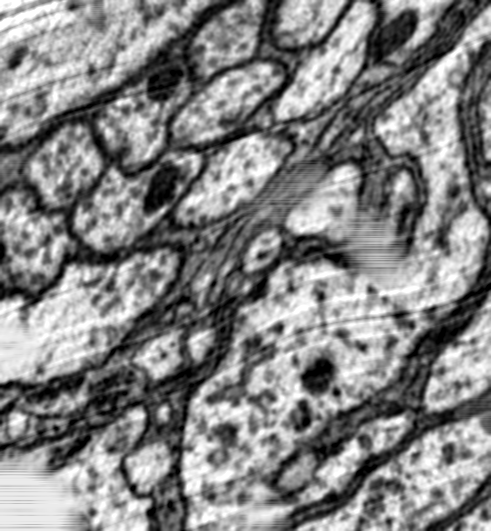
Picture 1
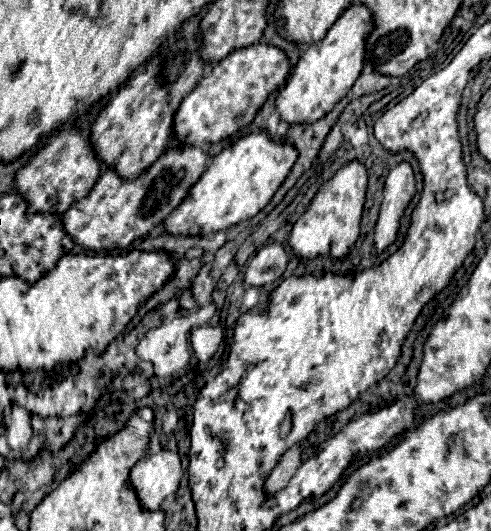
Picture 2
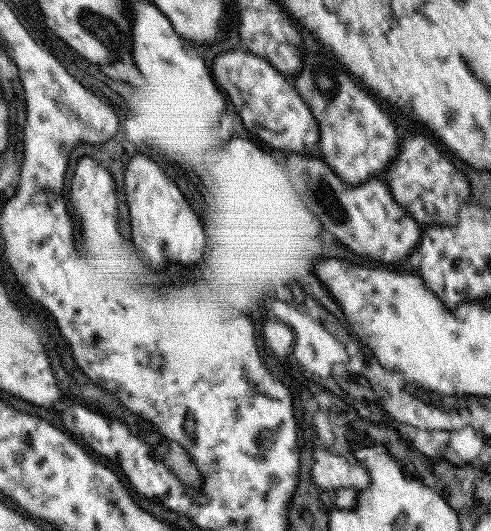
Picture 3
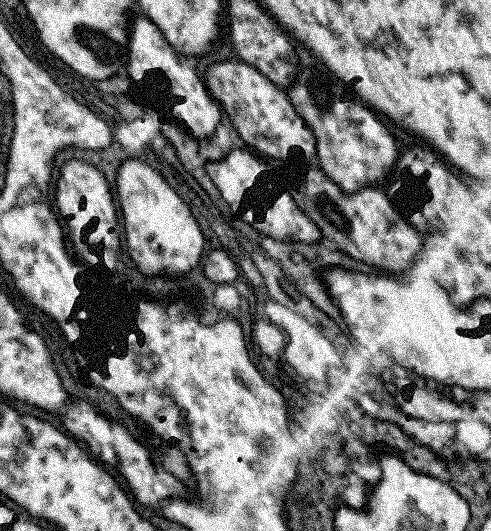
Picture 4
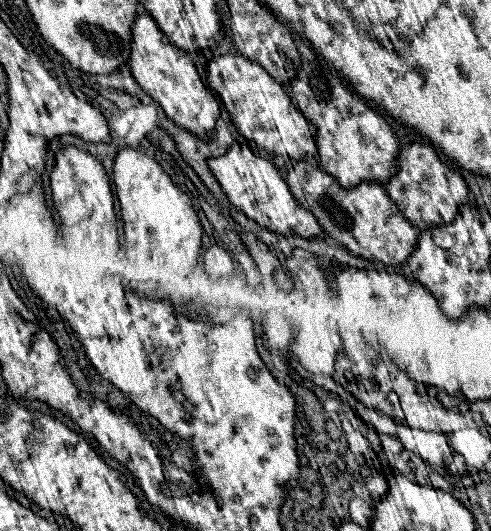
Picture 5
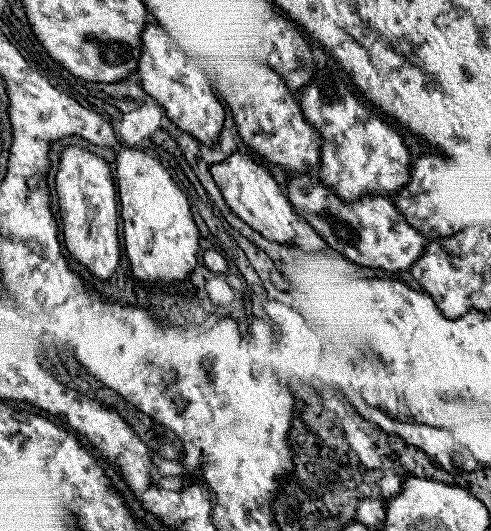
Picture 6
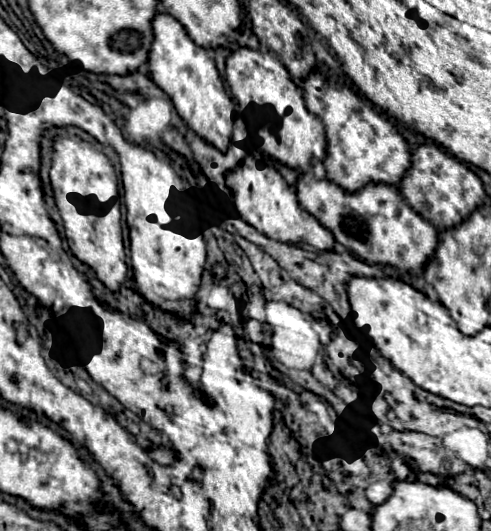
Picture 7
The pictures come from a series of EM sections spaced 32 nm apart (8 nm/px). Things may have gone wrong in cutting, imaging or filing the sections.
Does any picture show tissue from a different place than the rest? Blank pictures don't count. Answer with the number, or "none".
none

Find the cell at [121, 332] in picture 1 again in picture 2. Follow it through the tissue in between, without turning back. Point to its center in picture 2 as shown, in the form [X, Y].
[18, 320]

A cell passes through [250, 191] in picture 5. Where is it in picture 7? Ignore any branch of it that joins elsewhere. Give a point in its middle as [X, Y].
[259, 194]

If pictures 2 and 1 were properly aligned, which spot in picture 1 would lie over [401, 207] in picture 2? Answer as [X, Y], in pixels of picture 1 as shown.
[406, 215]

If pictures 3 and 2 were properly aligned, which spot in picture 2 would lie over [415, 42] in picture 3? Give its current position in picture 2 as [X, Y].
[74, 45]

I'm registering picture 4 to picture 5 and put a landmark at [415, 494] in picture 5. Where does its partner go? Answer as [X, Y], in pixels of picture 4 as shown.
[413, 486]

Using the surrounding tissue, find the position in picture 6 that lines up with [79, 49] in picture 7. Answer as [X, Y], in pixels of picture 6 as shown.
[76, 62]

